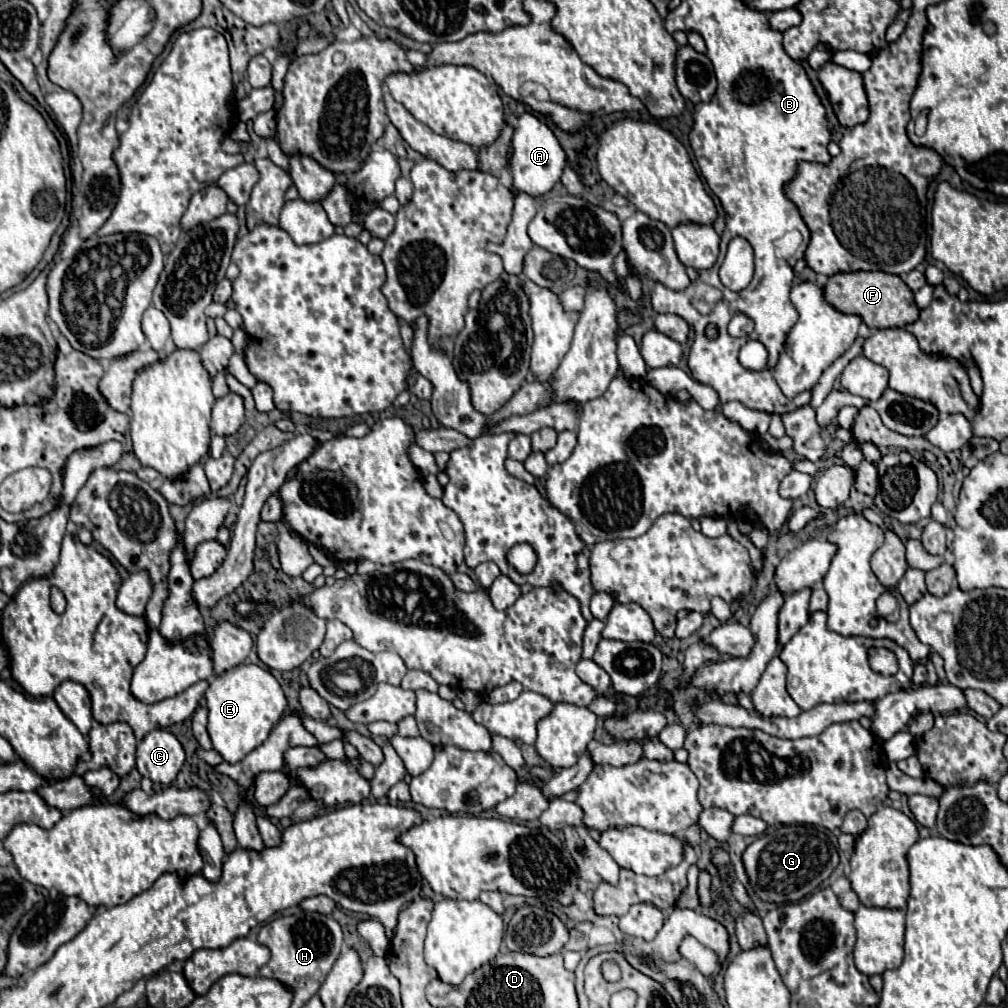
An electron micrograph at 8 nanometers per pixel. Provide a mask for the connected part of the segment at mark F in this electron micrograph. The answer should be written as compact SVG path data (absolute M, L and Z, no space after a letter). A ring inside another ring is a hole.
M837 272L829 276L823 286L825 300L843 314L857 314L871 330L881 328L899 328L911 324L919 316L919 308L913 300L913 292L907 284L887 272Z

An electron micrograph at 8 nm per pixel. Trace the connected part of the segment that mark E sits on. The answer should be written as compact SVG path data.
M241 664L221 676L213 676L205 692L205 706L209 710L207 732L213 748L229 764L241 762L251 750L263 744L287 710L285 694L279 682L267 668L257 664Z

